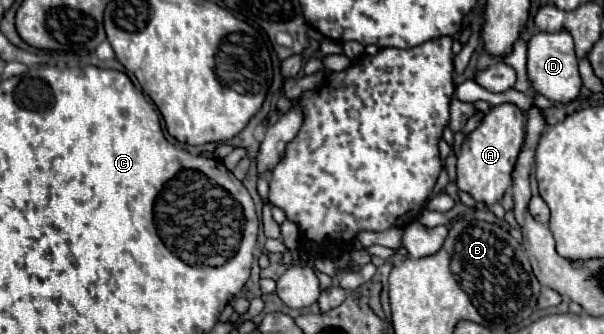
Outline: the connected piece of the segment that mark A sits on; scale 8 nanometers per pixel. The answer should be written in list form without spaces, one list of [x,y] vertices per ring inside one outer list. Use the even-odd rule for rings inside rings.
[[[510,102],[490,106],[480,126],[464,138],[460,152],[456,156],[458,188],[468,192],[476,202],[484,202],[486,206],[500,202],[506,188],[512,184],[512,170],[522,150],[522,144],[524,144],[524,112]]]

